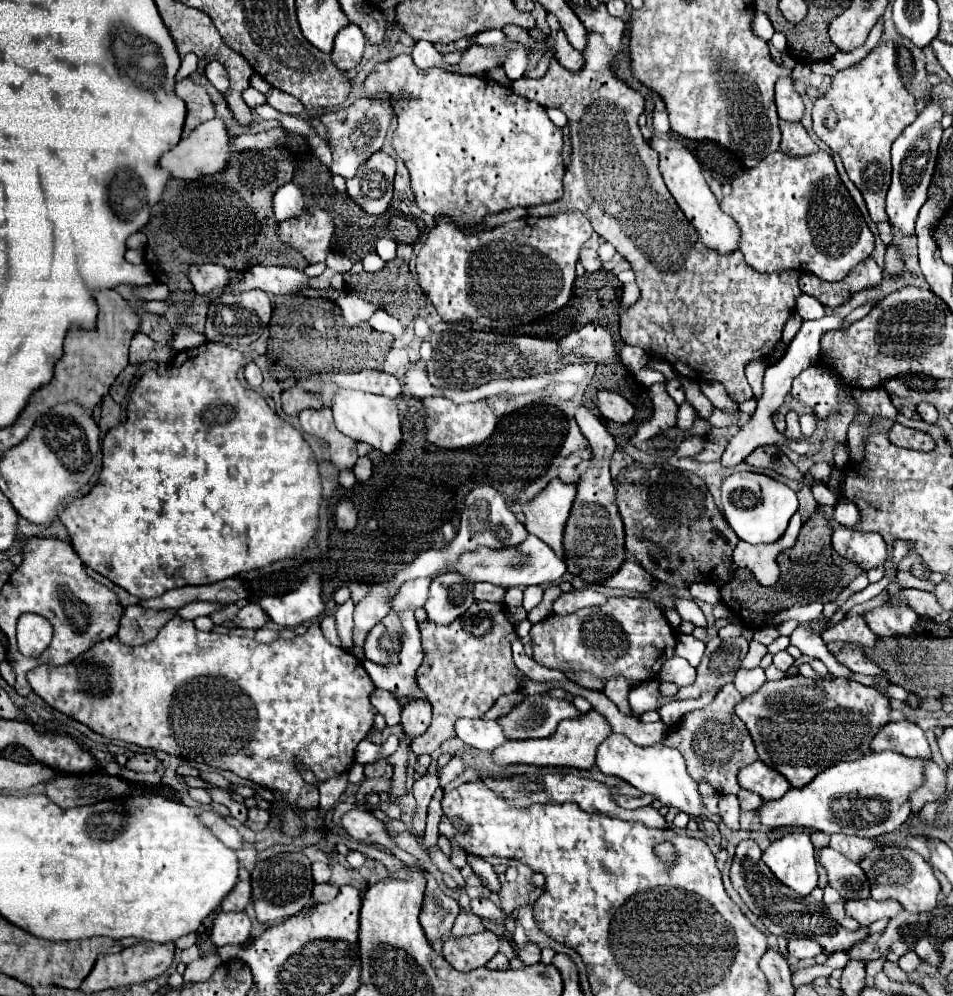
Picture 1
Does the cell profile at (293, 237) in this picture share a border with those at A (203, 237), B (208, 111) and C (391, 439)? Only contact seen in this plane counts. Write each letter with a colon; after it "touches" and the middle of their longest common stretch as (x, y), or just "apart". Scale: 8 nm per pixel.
A: touches (290, 245)
B: apart
C: apart

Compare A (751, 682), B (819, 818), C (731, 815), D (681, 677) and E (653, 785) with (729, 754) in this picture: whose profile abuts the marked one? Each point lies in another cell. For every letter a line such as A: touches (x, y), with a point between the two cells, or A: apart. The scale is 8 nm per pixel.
A: touches (738, 690)
B: apart
C: touches (729, 792)
D: apart
E: touches (683, 759)

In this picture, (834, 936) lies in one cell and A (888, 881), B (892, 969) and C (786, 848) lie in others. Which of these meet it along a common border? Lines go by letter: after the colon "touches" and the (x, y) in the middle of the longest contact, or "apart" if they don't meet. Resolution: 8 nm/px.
A: apart
B: apart
C: touches (779, 880)

